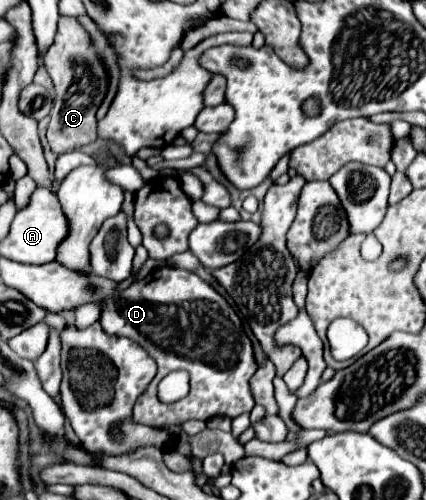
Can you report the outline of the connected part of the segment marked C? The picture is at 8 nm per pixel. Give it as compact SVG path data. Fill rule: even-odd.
M61 16L59 30L55 36L55 42L49 46L49 50L43 56L43 64L55 84L55 106L51 112L51 122L47 128L47 140L55 154L65 154L69 150L75 150L79 146L85 146L97 138L97 108L101 106L105 92L107 92L107 70L103 62L99 60L89 32L81 26L81 22L73 16ZM77 64L83 64L87 74L77 76Z

